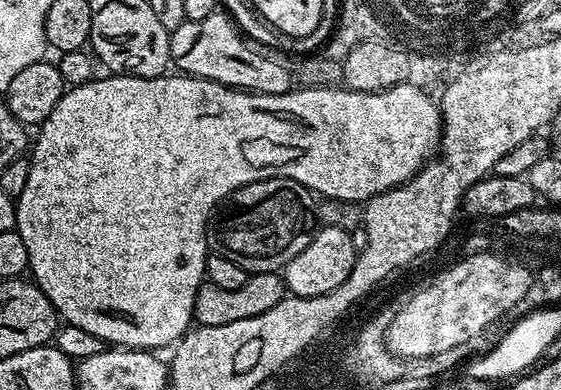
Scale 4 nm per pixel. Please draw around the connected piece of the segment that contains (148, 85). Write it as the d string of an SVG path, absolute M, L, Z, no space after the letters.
M102 74L99 80L98 78L99 76L91 78L86 84L67 87L55 109L37 126L38 137L35 140L33 137L32 147L28 152L28 183L16 198L16 231L20 238L24 238L24 247L28 249L29 275L33 283L38 285L38 289L50 299L59 317L67 324L88 330L96 338L102 339L106 346L162 350L158 348L169 349L186 335L194 320L196 290L206 280L206 228L215 209L236 189L257 180L284 176L287 180L300 182L326 200L365 202L372 196L379 196L389 188L411 180L422 169L423 164L435 155L442 139L442 113L435 97L433 100L430 97L433 95L426 88L411 82L397 84L387 92L351 92L345 86L298 86L284 94L264 94L229 88L227 84L217 84L214 80L201 80L199 76L185 74L167 74L152 78Z

